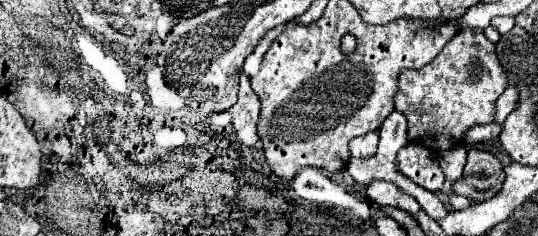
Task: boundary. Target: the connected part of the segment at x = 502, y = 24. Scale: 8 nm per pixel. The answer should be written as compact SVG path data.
M496 16L496 18L492 20L492 26L494 26L500 34L510 32L510 28L514 26L514 18L512 18L512 16Z

